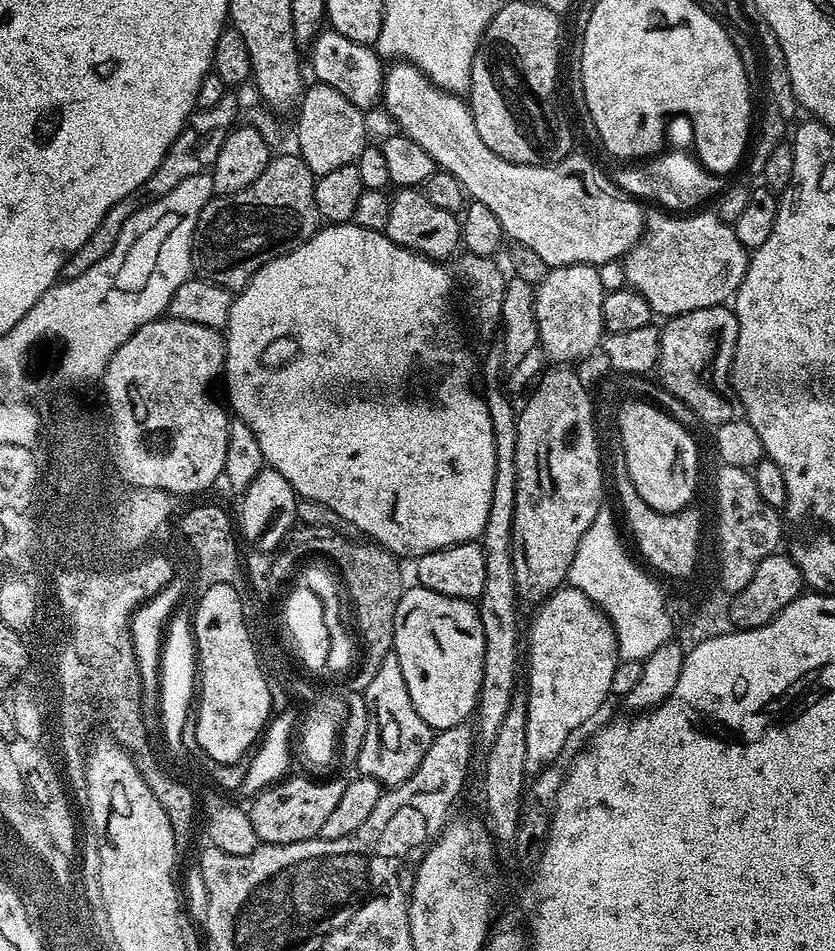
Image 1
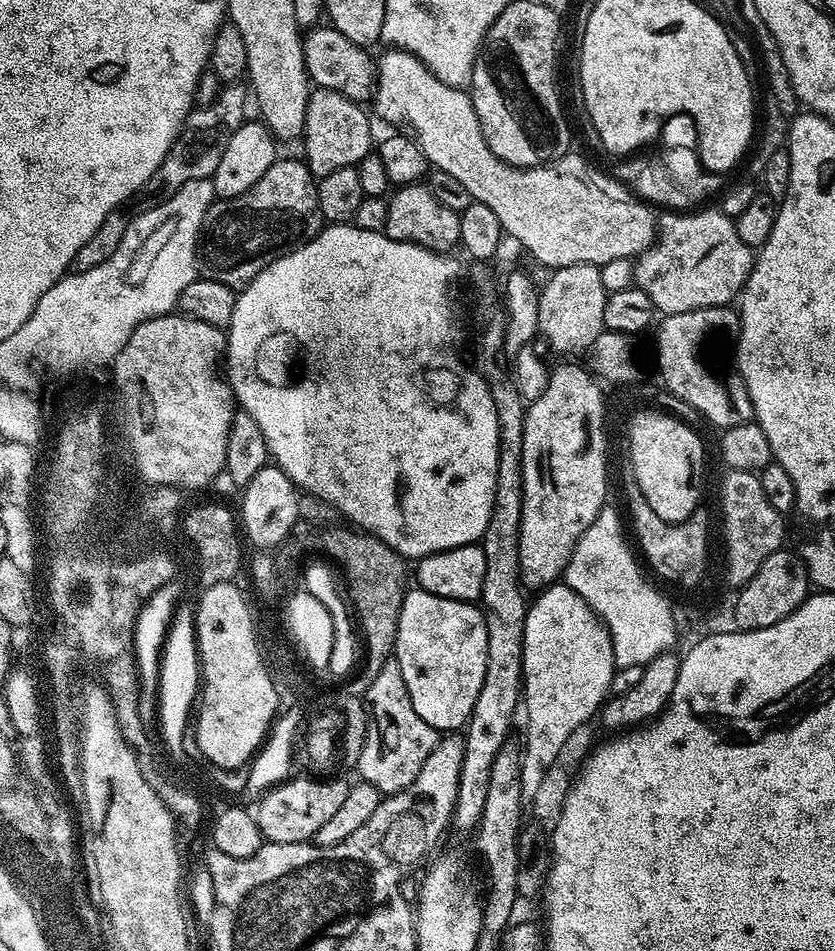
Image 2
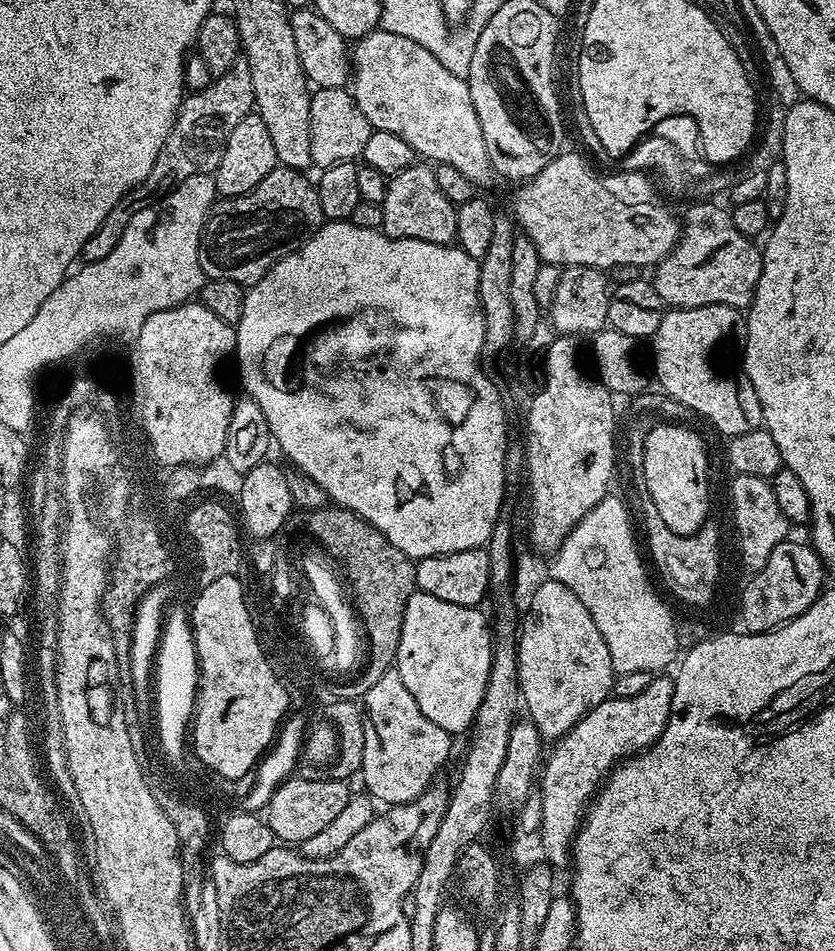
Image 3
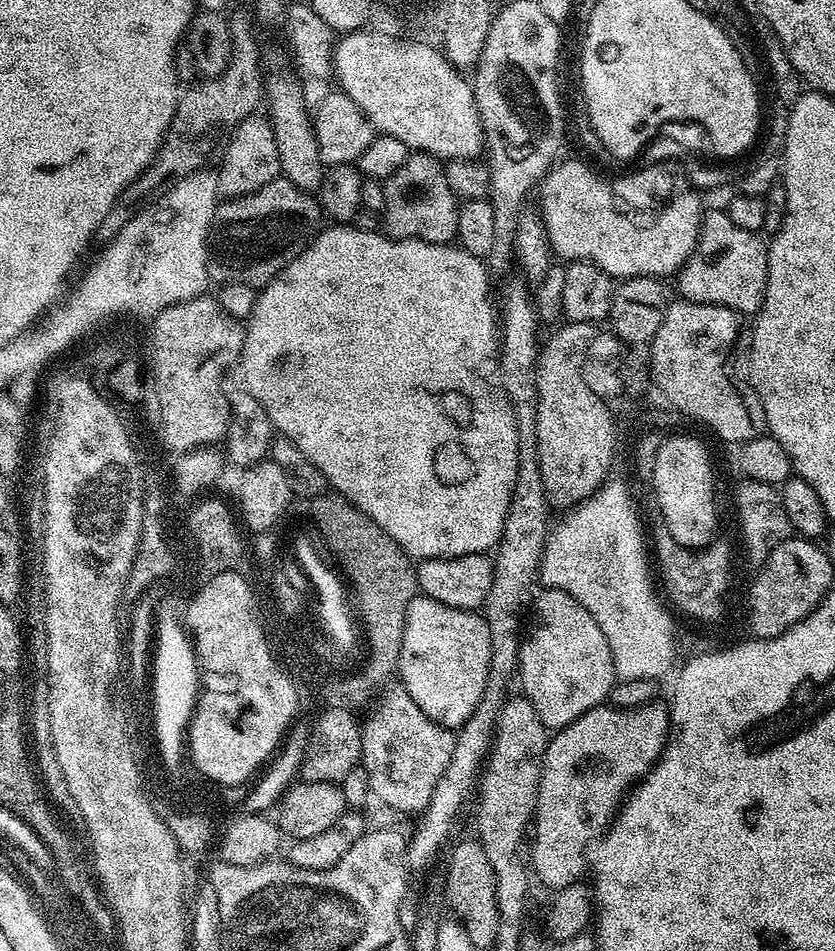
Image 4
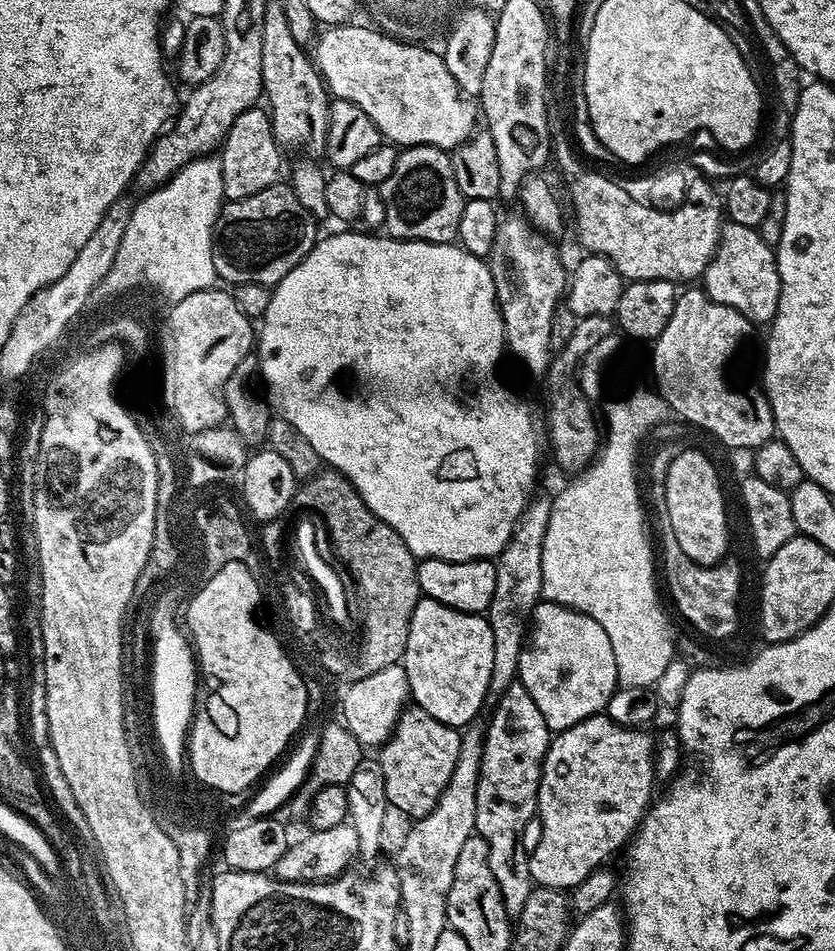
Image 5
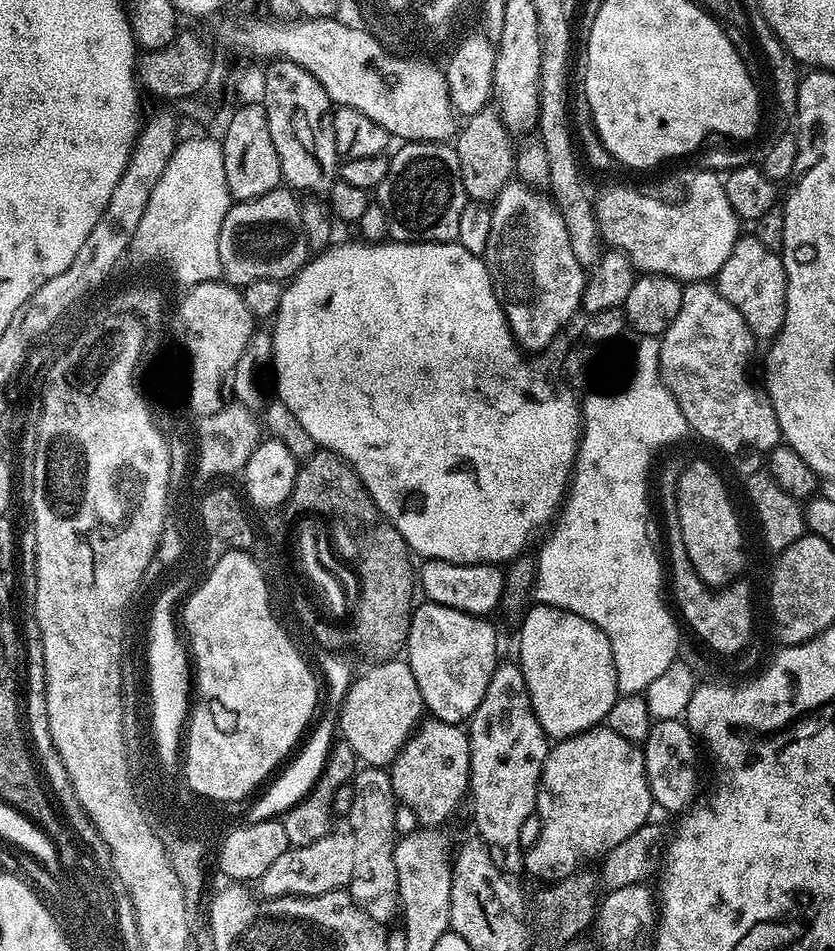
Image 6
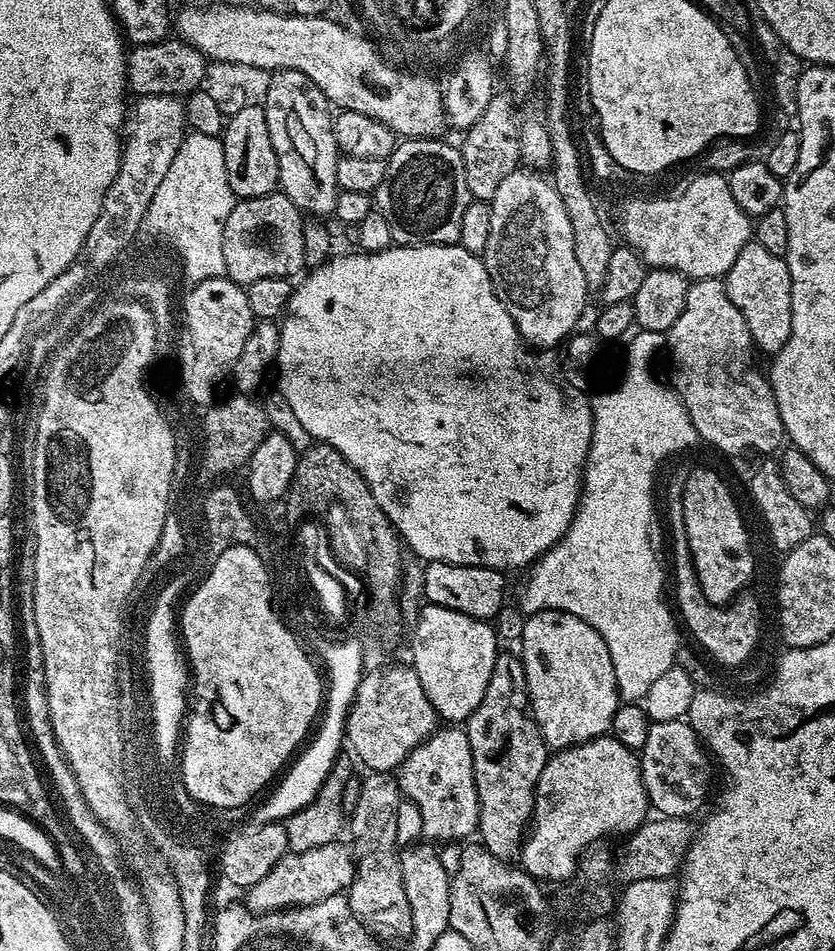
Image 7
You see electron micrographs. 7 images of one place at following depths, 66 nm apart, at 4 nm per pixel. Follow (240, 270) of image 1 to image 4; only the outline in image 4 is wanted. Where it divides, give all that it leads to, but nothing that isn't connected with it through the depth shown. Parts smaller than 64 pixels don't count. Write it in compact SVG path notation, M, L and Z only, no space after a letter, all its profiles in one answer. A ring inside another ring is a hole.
M277 178L256 192L217 203L208 224L208 274L217 285L246 282L259 289L269 284L321 231L320 201L294 182Z

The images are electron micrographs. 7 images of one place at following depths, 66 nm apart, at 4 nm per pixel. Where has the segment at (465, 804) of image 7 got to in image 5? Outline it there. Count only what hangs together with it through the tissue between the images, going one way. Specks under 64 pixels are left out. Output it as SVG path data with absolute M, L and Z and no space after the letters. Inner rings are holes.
M405 707L397 719L396 728L378 748L380 773L386 782L386 798L393 809L405 812L411 818L430 814L440 795L446 790L454 766L458 762L461 733L447 728L438 718L430 718L426 710Z

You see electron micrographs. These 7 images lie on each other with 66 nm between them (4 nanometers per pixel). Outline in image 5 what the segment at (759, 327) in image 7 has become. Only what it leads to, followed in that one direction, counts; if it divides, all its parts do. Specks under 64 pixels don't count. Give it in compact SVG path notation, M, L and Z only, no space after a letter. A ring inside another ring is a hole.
M725 223L720 230L716 253L704 267L702 287L707 296L714 298L714 302L722 302L722 306L738 310L738 314L742 314L753 325L767 325L776 313L780 297L780 279L774 249L762 242L757 229Z

